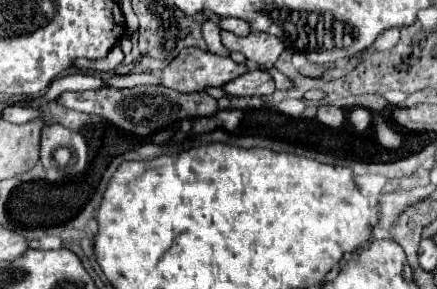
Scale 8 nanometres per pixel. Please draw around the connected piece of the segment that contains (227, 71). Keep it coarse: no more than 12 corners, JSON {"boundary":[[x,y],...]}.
{"boundary":[[182,49],[148,83],[180,93],[222,87],[246,73],[228,57]]}

